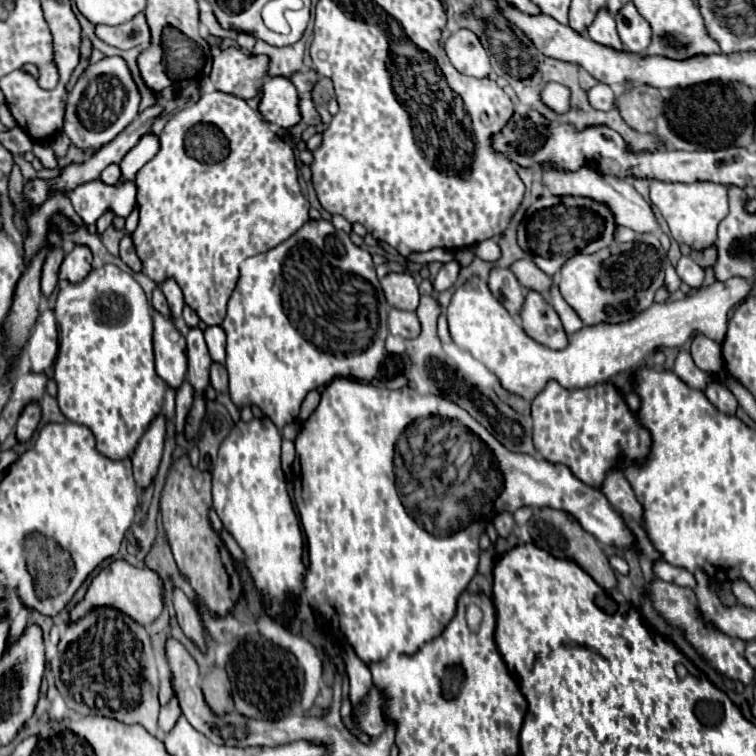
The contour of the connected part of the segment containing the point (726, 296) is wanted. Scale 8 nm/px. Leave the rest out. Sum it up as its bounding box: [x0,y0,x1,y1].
[445,276,751,400]

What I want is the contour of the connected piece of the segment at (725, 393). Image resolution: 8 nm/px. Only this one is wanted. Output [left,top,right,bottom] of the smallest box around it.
[705,382,737,414]

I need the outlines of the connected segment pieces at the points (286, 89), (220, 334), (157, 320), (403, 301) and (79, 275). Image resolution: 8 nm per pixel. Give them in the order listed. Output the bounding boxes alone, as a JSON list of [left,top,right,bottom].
[[261,76,301,128],[205,326,225,364],[153,314,187,390],[381,272,419,310],[59,246,91,282]]

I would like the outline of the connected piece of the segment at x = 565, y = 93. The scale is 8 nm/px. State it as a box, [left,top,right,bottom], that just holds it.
[541,82,571,114]

